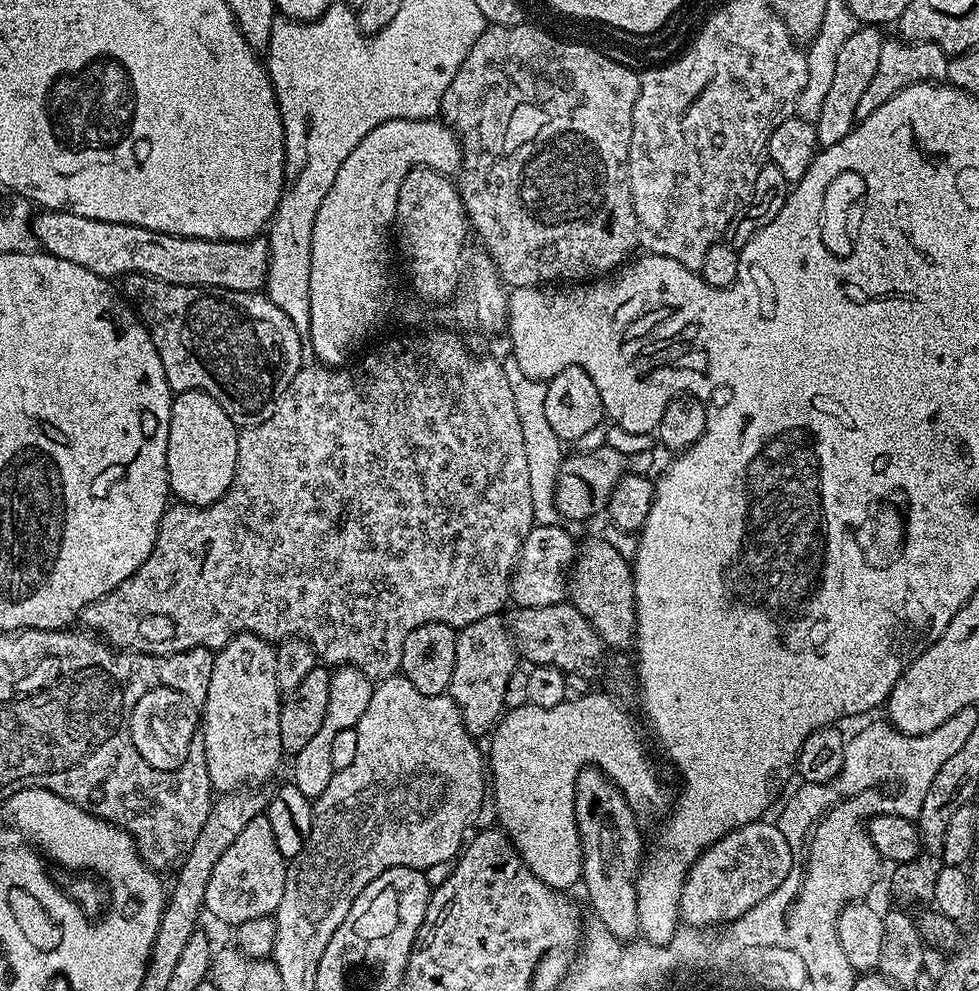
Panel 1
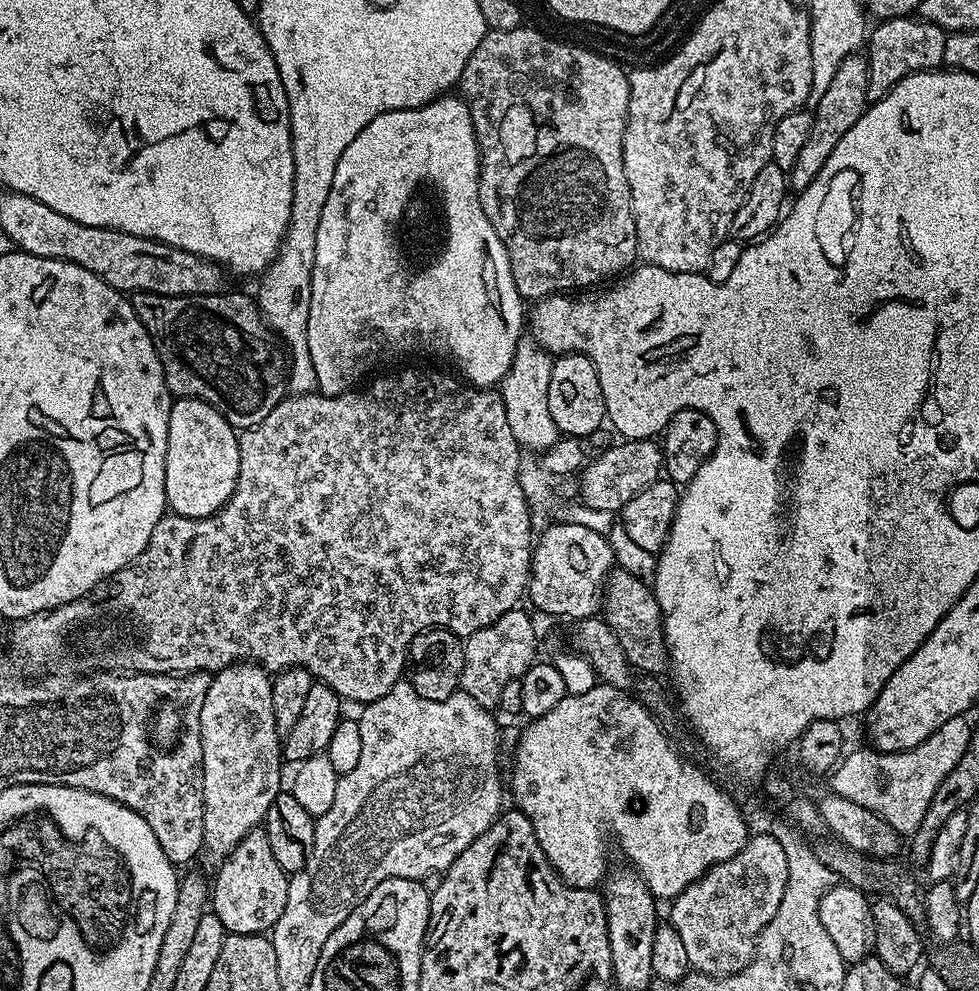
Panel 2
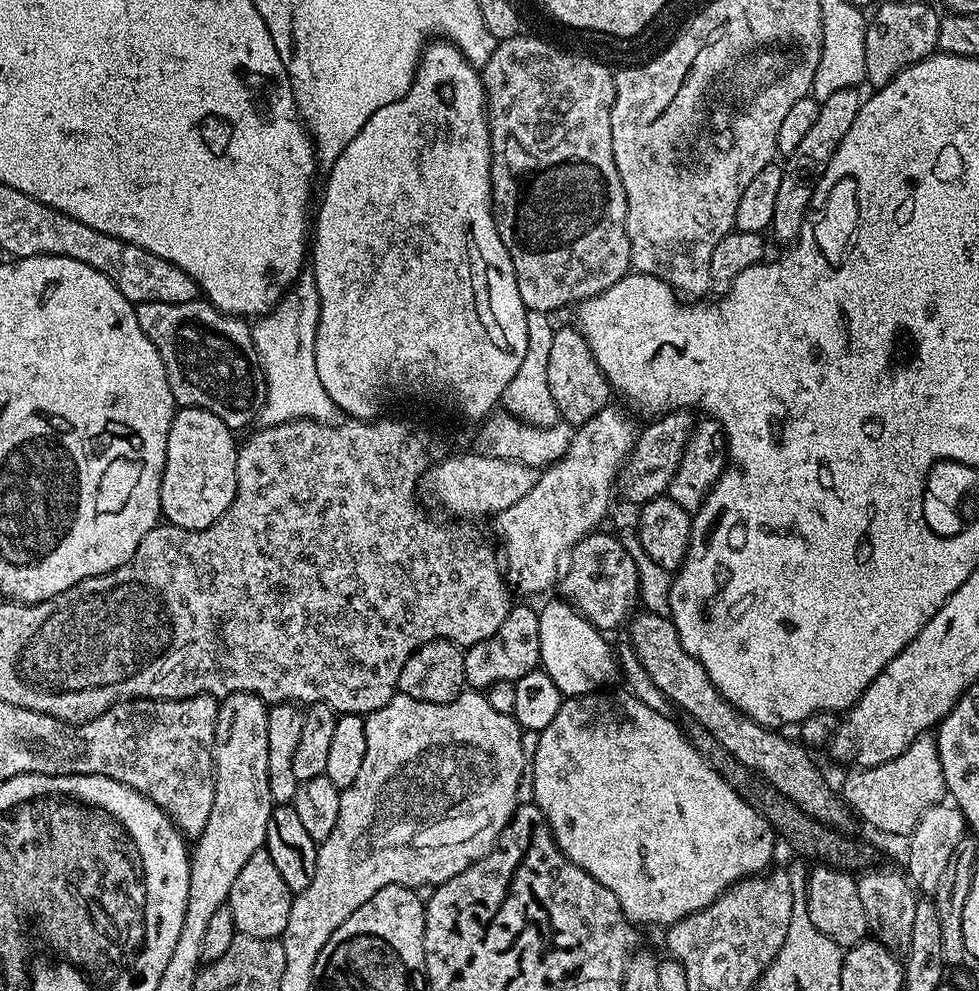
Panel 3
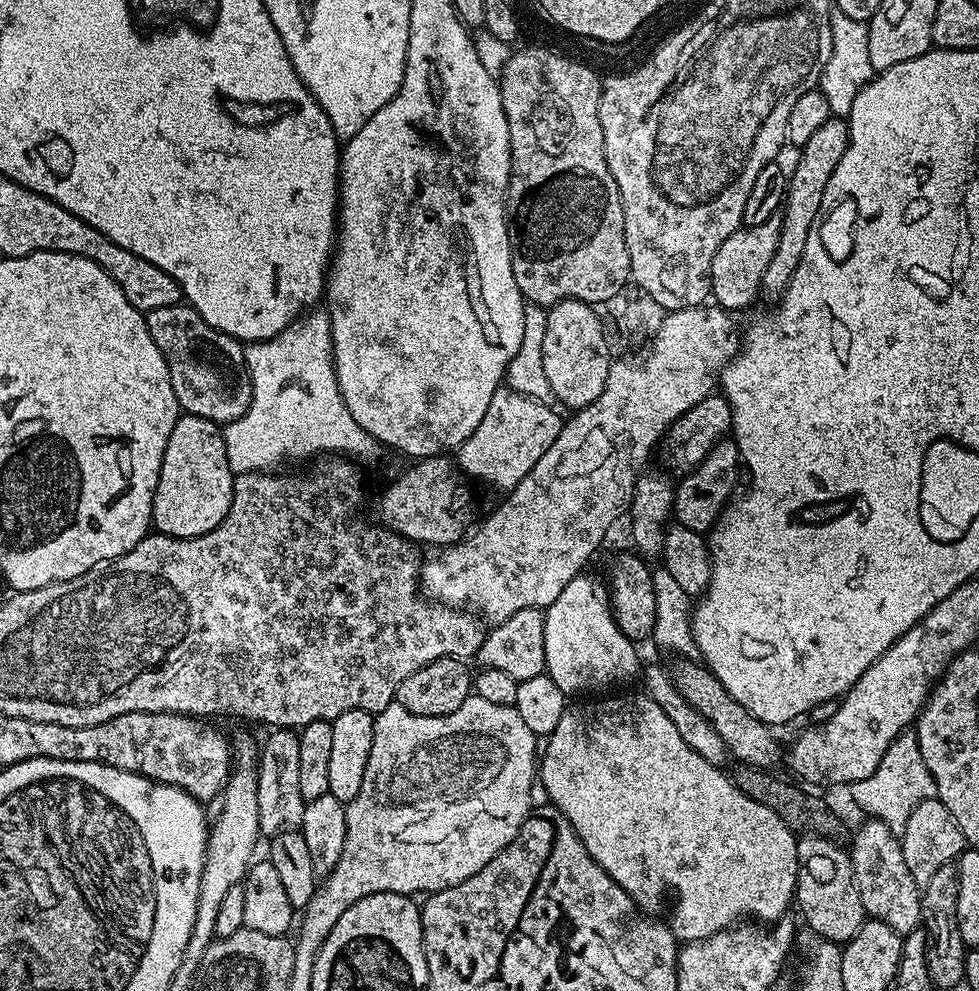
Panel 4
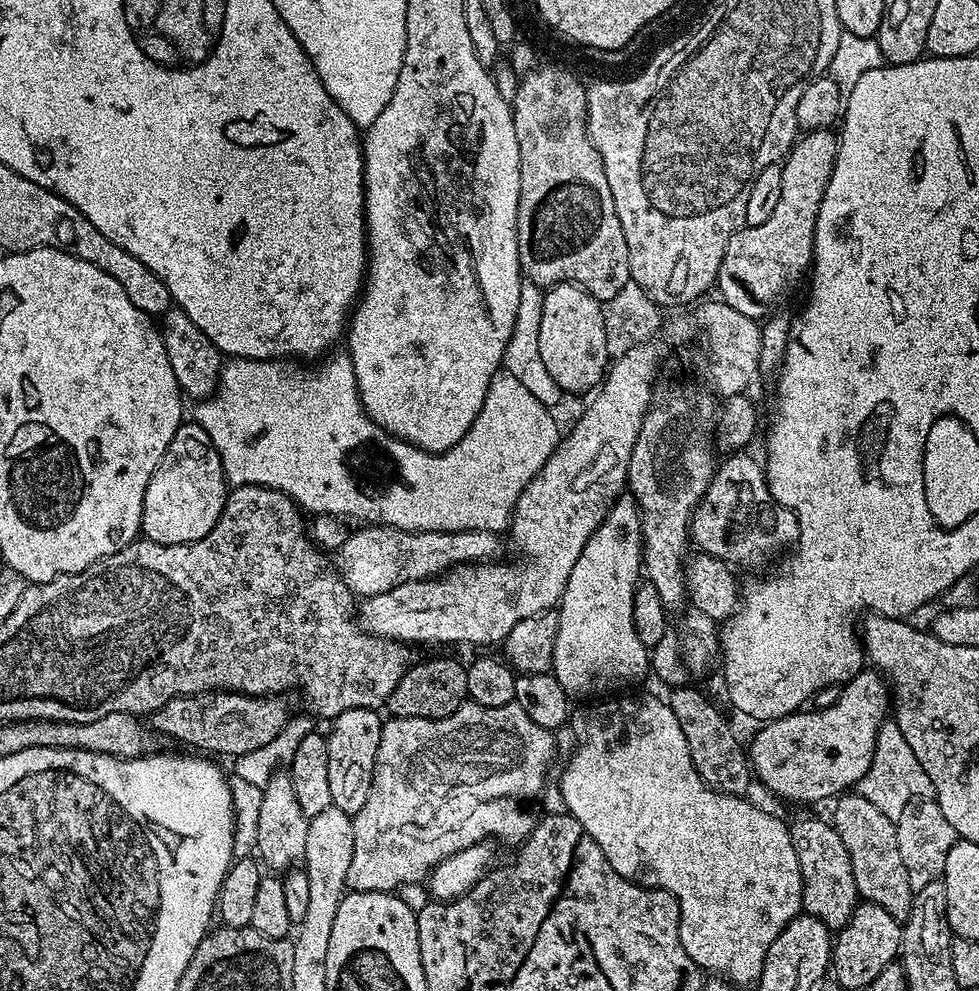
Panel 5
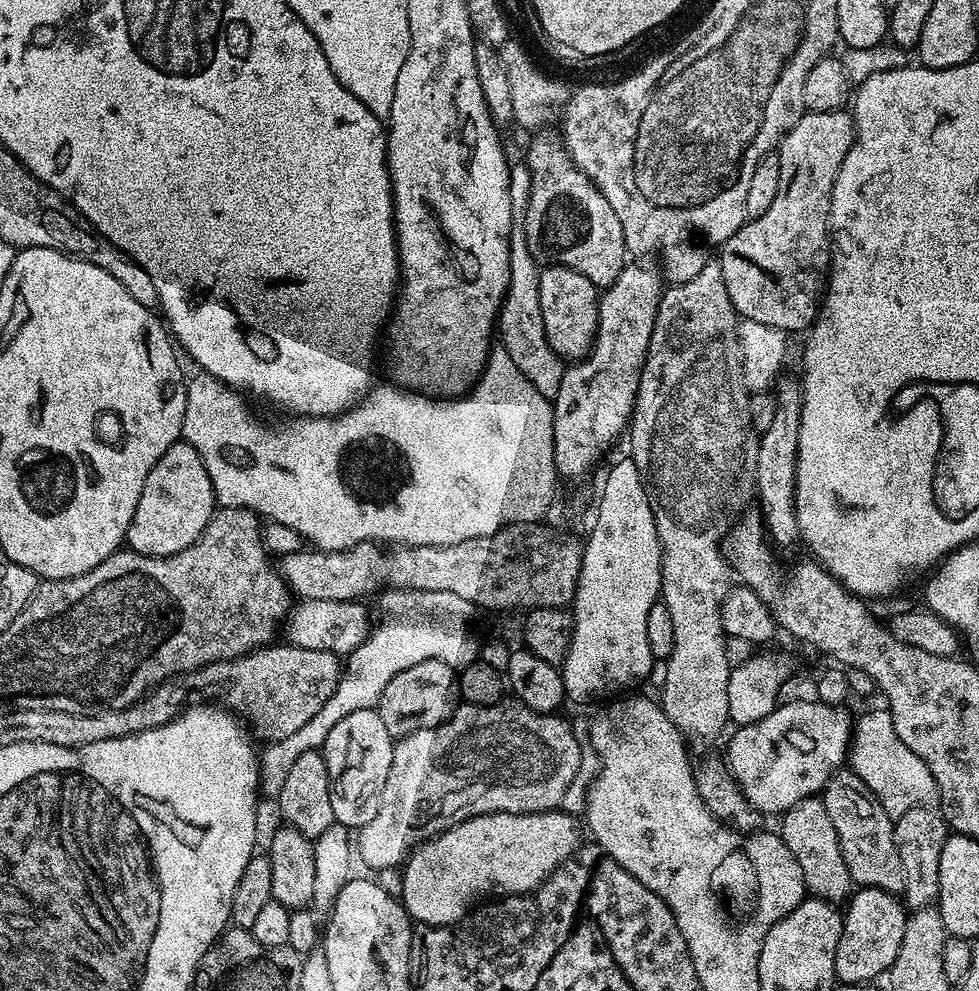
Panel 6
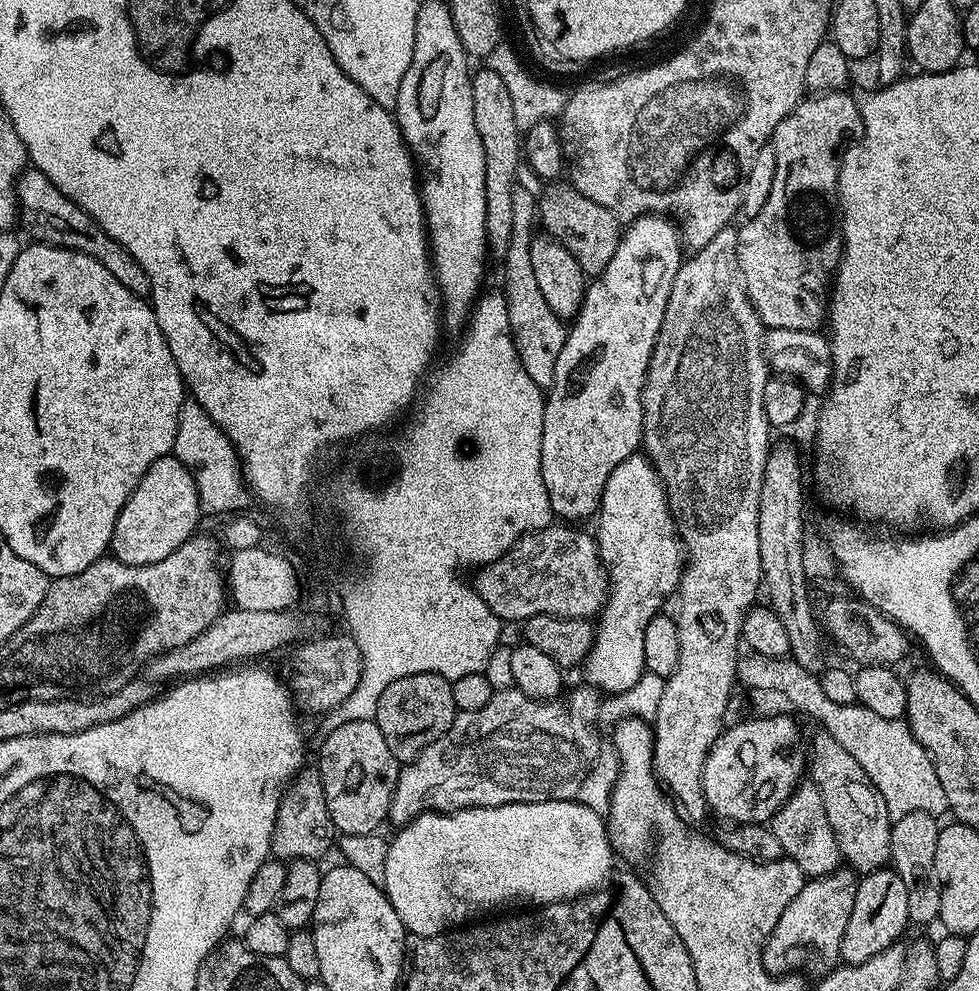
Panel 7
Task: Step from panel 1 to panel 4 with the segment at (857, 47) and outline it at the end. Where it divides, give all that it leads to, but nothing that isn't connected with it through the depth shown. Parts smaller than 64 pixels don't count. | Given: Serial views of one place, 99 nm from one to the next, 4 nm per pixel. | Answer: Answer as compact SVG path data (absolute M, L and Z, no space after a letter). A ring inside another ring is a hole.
M829 118L799 149L800 161L793 166L788 176L788 189L784 195L782 215L780 216L780 233L778 246L774 246L774 258L770 258L770 266L766 266L766 274L762 274L762 288L766 293L782 294L788 288L790 278L794 278L794 270L798 270L798 262L802 262L802 254L810 241L810 226L814 226L814 218L818 218L818 206L822 206L822 196L833 183L832 175L842 162L842 154L848 149L848 121L844 118Z

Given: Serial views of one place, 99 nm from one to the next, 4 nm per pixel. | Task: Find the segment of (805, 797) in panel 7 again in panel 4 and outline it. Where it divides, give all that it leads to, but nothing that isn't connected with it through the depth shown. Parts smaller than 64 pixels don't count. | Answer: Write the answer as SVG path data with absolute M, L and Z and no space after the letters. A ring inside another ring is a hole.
M800 836L796 841L796 894L794 897L795 907L800 907L804 920L811 931L817 932L824 940L832 940L841 946L847 944L854 934L865 922L862 898L858 898L858 890L852 873L852 857L847 851L840 849L841 845L834 840L827 840L821 836Z

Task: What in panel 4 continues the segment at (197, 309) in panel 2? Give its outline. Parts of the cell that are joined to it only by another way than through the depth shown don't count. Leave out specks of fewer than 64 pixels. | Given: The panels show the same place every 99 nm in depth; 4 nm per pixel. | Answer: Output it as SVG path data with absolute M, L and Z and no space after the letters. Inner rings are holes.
M184 302L174 306L162 306L147 313L146 319L150 338L154 338L162 358L166 358L166 366L170 370L170 386L174 386L174 394L187 415L201 416L223 426L229 424L231 420L237 420L246 412L252 401L252 383L248 377L248 367L244 365L245 345L241 341L211 328Z

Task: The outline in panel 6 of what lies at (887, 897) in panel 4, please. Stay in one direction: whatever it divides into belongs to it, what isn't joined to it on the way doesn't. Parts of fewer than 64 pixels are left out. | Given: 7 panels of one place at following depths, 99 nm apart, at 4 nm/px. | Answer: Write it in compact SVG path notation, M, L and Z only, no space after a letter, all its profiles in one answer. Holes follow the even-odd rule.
M841 770L835 772L828 779L828 784L823 790L822 799L826 806L826 814L830 814L830 822L834 822L834 830L838 833L838 846L842 846L842 858L846 858L846 870L850 870L850 878L853 885L860 888L877 888L878 890L886 890L893 894L900 894L904 891L904 875L902 874L902 858L898 858L898 846L894 846L894 830L892 829L894 820L893 817L886 814L886 810L872 796L872 792L866 786L866 782L862 782L862 778L858 778L856 773L851 770Z

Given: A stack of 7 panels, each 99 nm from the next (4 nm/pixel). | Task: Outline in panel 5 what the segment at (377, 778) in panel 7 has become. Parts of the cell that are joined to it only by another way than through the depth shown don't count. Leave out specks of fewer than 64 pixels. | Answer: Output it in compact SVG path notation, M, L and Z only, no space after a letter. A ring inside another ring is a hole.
M374 708L346 710L331 721L332 729L327 729L328 749L330 750L330 794L332 803L338 810L355 814L358 810L362 810L362 806L366 806L366 798L370 798L370 786L374 778L374 762L378 758L378 746L384 729L380 715L381 713Z

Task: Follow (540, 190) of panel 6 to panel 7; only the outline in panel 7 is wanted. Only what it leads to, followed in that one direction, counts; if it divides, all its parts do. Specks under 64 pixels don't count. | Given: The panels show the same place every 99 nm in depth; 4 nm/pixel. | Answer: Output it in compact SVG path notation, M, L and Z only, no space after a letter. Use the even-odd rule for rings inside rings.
M552 182L538 196L538 220L543 231L557 240L578 262L578 266L589 277L599 276L606 266L610 266L610 258L614 258L614 250L618 250L618 242L622 235L621 221L606 206L598 206L598 202L590 202L586 194L572 187L571 183Z

